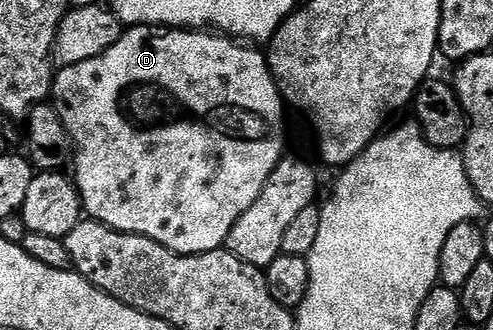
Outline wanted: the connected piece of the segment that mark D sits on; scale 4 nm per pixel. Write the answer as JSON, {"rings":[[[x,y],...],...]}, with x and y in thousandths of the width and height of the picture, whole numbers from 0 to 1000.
{"rings":[[[276,76],[258,85],[245,118],[227,130],[219,155],[195,167],[195,179],[154,191],[136,209],[118,209],[110,236],[105,315],[116,324],[118,355],[132,373],[154,455],[146,476],[146,536],[158,564],[158,588],[166,597],[168,636],[205,682],[239,694],[247,706],[292,712],[353,767],[420,767],[452,752],[462,724],[462,700],[471,700],[479,664],[487,664],[487,652],[495,652],[495,639],[503,639],[503,627],[519,615],[544,542],[554,530],[556,509],[582,461],[584,330],[562,252],[556,248],[542,164],[523,148],[529,145],[485,130],[465,106],[444,106],[434,94]]]}

